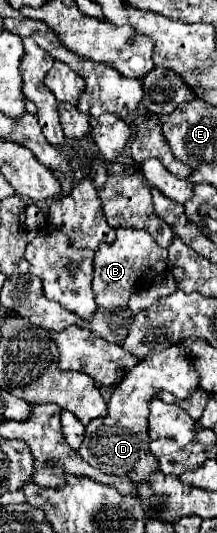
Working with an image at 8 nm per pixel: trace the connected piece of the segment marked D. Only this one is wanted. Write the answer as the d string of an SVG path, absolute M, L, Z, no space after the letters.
M168 346L160 352L150 352L148 358L138 362L130 374L116 386L110 402L108 402L108 416L96 418L86 426L84 442L78 454L94 468L102 470L104 474L114 476L128 476L140 488L144 500L158 504L156 496L148 490L146 482L148 476L156 472L156 460L148 450L148 402L160 390L168 390L178 400L190 398L200 384L200 374L194 368L194 356L190 356L182 346Z

